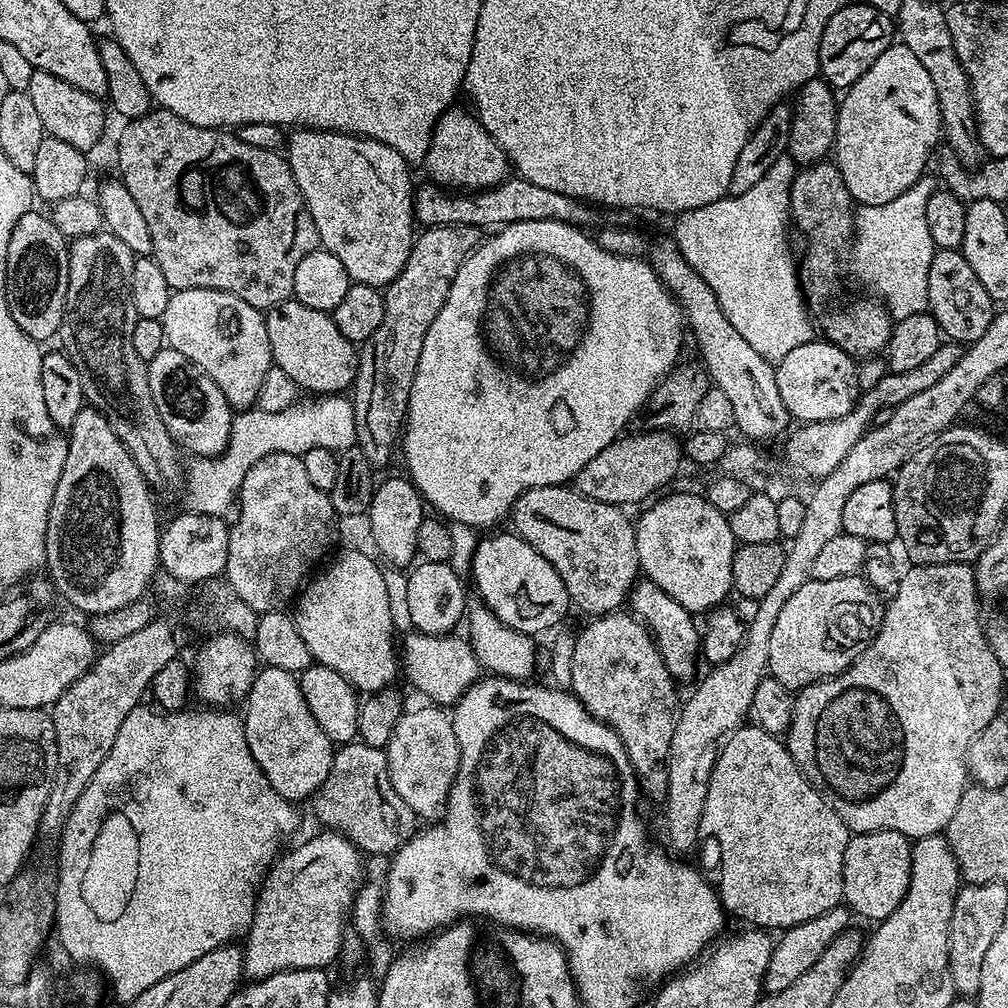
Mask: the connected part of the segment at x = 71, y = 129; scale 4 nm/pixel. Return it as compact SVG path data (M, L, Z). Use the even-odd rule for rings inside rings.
M37 71L32 73L27 94L38 110L38 118L42 118L47 135L62 138L62 142L70 142L70 146L86 154L103 138L106 104L101 97L86 94L86 90L78 90L78 86L70 86L70 82L62 82L54 74Z

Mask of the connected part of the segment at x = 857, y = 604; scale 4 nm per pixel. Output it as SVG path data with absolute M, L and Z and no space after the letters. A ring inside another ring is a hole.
M857 574L846 578L830 578L829 580L807 580L786 606L782 607L775 619L774 630L770 635L769 662L767 671L789 690L799 690L819 684L821 680L840 675L856 659L868 649L872 637L880 629L880 621L884 619L885 605L880 604L877 589L873 588L863 575Z

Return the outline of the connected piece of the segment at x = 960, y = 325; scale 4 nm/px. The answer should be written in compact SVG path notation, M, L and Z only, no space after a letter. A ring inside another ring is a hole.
M941 248L933 251L932 261L926 264L926 275L922 284L926 289L926 308L938 322L941 333L949 341L961 346L973 344L990 326L994 315L994 301L978 282L970 262L966 262L963 252L954 248Z

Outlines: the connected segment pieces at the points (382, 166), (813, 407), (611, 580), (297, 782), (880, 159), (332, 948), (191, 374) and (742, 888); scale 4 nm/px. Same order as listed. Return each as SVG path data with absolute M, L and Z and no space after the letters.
M302 128L293 131L293 133L293 136L291 133L286 140L286 159L294 174L294 182L298 182L298 190L310 210L310 218L314 218L314 226L320 235L322 247L330 254L334 254L334 258L338 258L338 262L342 262L342 266L346 266L349 281L374 286L378 289L383 289L385 286L392 284L394 278L398 278L398 274L402 274L402 270L410 258L414 239L412 228L417 227L414 215L414 183L412 184L412 176L408 173L410 171L408 161L402 158L402 154L398 154L398 150L390 150L390 146L386 146L377 140L367 140L364 136L353 136L346 132L322 132L314 128Z
M813 338L802 346L790 350L786 358L776 365L778 391L786 410L796 422L813 424L842 418L860 399L862 391L857 361L846 350L834 346L823 338Z
M551 484L524 491L514 502L510 521L515 535L530 542L530 546L534 546L534 550L538 550L538 554L542 554L542 558L546 558L546 562L558 570L568 591L569 601L575 607L577 604L582 611L589 612L589 617L595 618L623 609L641 575L636 526L633 517L628 517L624 512L627 511L621 505L594 502L594 498L586 498L575 487Z
M261 667L244 706L242 719L250 754L254 754L254 762L258 762L272 789L289 802L315 797L322 782L326 782L326 774L330 774L334 745L322 726L314 722L314 714L310 714L310 706L302 698L299 679L286 670Z
M894 42L843 96L837 107L832 156L847 192L860 206L885 205L904 196L942 138L940 103L930 74L909 47Z
M320 830L320 833L318 833L317 836L310 837L305 844L298 845L293 852L288 852L284 857L282 856L283 855L281 855L268 869L267 875L260 885L260 891L256 898L256 909L254 910L252 922L249 924L246 933L246 939L248 939L248 941L246 941L245 944L242 944L242 951L244 953L244 976L252 982L264 980L267 976L273 976L274 974L285 972L286 970L298 970L299 968L327 969L329 967L328 964L332 964L335 960L338 960L338 957L342 952L346 929L350 924L352 906L355 902L356 892L359 890L360 885L364 883L365 879L365 857L362 855L360 849L341 832Z
M165 346L146 363L150 378L150 394L154 394L154 406L158 406L158 414L168 427L172 441L179 444L185 453L194 452L192 454L198 458L220 455L227 448L228 439L232 436L234 409L226 402L226 394L222 394L215 382L197 364L190 362L186 354L178 354L178 350L173 348Z
M741 726L724 740L722 747L719 750L719 756L717 758L716 765L714 766L714 770L710 774L710 790L706 790L706 806L702 810L702 828L703 831L707 833L707 835L709 832L709 834L712 835L714 839L716 839L716 844L718 847L720 847L720 884L718 883L718 895L725 909L727 909L731 915L733 912L733 914L736 915L738 919L745 920L745 925L755 926L757 929L761 930L773 930L772 928L776 928L775 930L783 930L786 928L793 928L802 922L810 922L810 918L818 918L818 914L826 914L826 910L837 907L837 905L843 901L844 887L842 886L842 862L844 861L846 846L848 845L848 841L850 839L850 831L848 827L843 824L843 820L839 817L839 814L836 813L832 808L831 803L829 803L829 801L826 799L825 793L813 785L811 781L809 781L807 777L805 777L800 771L800 768L795 764L792 755L788 753L787 743L785 743L785 741L781 739L779 735L772 735L766 730L757 726L751 726L751 728L747 728L747 726Z

